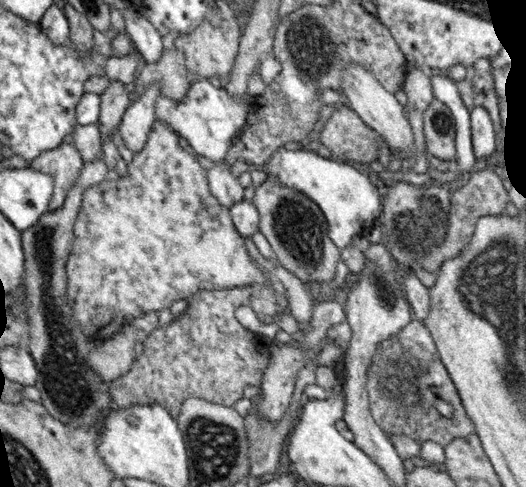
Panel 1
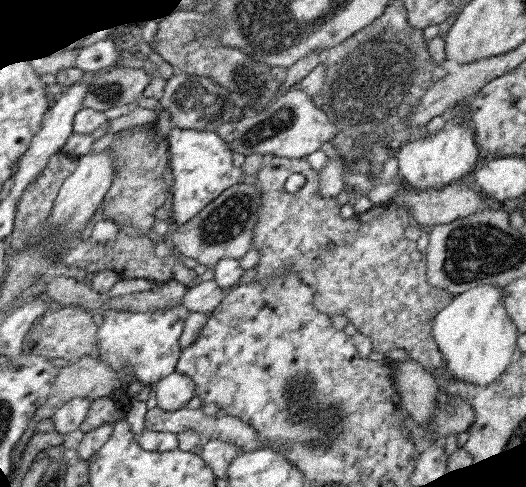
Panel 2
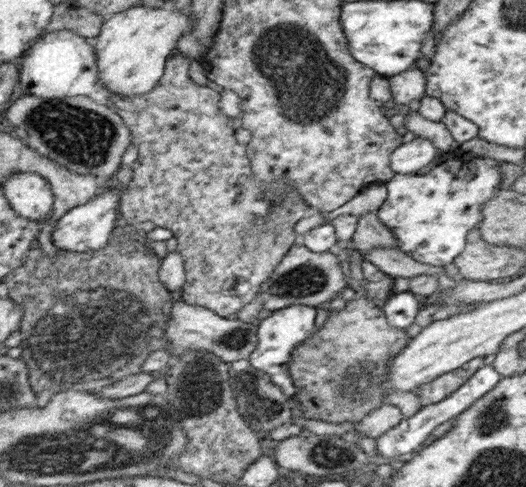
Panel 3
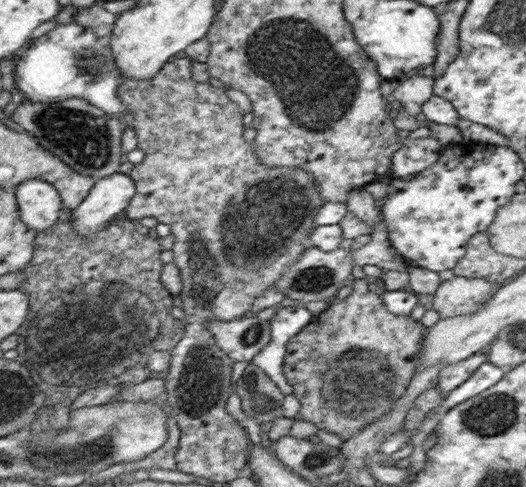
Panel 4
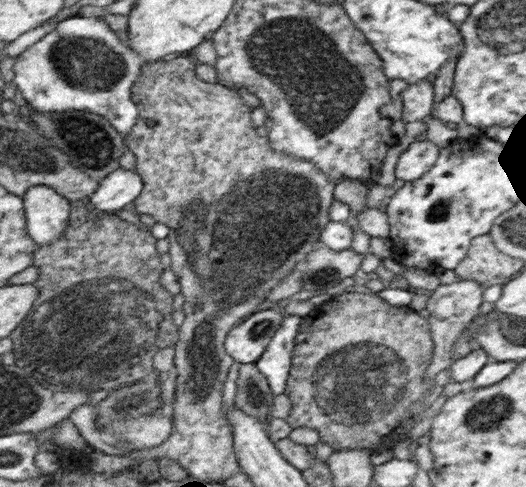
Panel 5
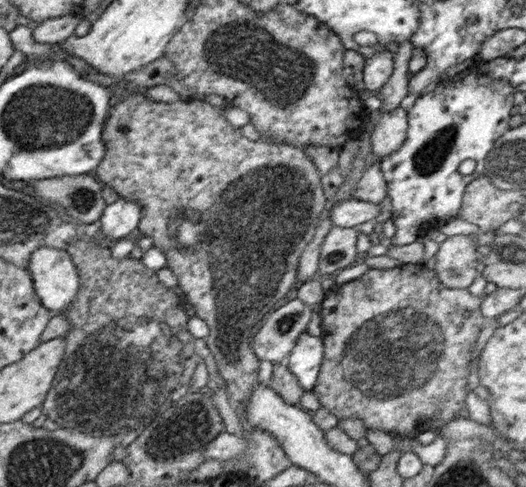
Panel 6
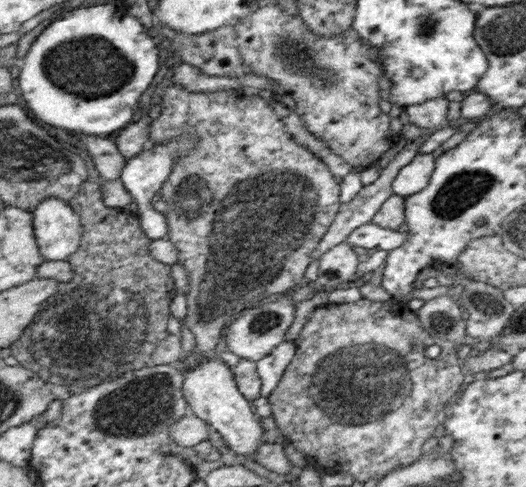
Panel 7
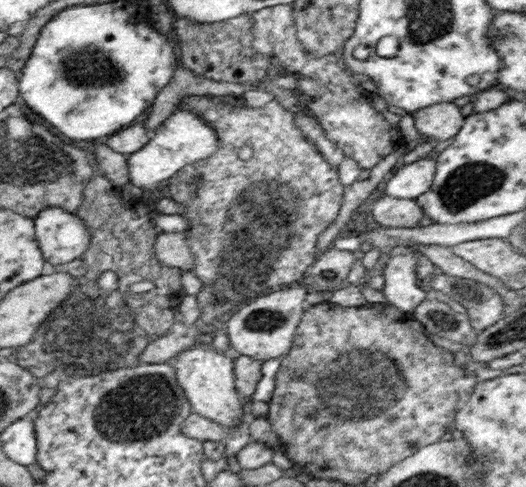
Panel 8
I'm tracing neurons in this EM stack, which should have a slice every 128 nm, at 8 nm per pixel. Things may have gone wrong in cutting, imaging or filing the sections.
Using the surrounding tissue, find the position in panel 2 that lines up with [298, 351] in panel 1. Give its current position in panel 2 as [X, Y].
[361, 187]

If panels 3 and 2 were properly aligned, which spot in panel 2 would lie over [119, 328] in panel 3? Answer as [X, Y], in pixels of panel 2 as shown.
[350, 101]

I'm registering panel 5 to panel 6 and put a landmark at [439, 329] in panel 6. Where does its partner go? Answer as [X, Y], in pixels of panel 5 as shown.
[411, 372]

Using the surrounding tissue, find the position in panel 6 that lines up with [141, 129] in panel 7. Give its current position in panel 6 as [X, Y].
[115, 165]

